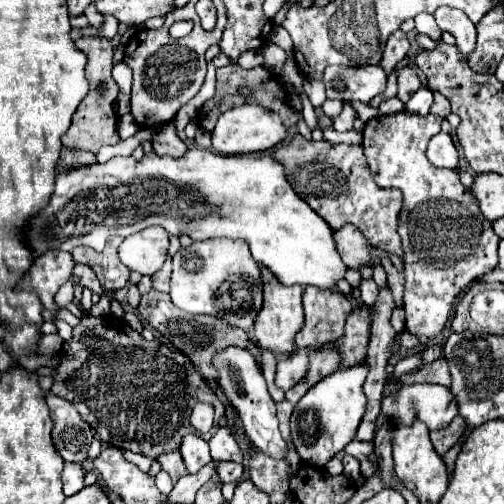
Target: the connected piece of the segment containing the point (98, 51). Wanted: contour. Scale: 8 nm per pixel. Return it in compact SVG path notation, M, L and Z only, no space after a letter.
M88 36L88 38L80 38L76 40L76 48L80 48L86 56L88 56L88 64L86 64L86 78L90 84L88 94L84 96L84 100L80 102L78 110L74 112L72 124L68 128L68 132L62 136L62 144L64 148L70 150L86 150L92 154L98 154L102 144L116 144L120 142L118 136L118 114L114 110L114 102L118 96L118 84L112 78L112 44L106 38L98 38L98 36Z

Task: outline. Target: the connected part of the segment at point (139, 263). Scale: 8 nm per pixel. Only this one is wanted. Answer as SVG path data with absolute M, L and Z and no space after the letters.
M162 226L144 228L120 244L120 260L140 274L152 276L158 272L168 256L170 234Z

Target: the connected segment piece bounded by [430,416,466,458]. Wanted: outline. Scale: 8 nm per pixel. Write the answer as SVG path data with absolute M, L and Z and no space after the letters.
M456 416L450 426L430 432L430 440L432 440L432 444L434 444L440 458L460 440L464 430L466 430L466 420L462 420L462 416Z

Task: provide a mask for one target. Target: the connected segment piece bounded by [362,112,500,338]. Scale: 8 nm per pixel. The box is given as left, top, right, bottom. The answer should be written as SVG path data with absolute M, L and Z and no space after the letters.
M398 112L390 116L378 116L366 122L362 134L364 134L364 156L370 168L370 174L374 182L382 188L400 188L404 194L404 204L398 218L398 234L402 238L402 272L406 276L404 284L404 312L406 312L406 330L414 336L438 336L448 318L450 310L454 306L454 300L460 296L460 292L474 282L478 282L486 272L494 270L498 264L498 242L500 238L494 234L492 224L480 214L478 202L472 196L472 192L460 184L458 170L446 170L436 168L426 158L426 144L428 140L440 132L440 124L444 118L436 114L410 114L410 112Z

